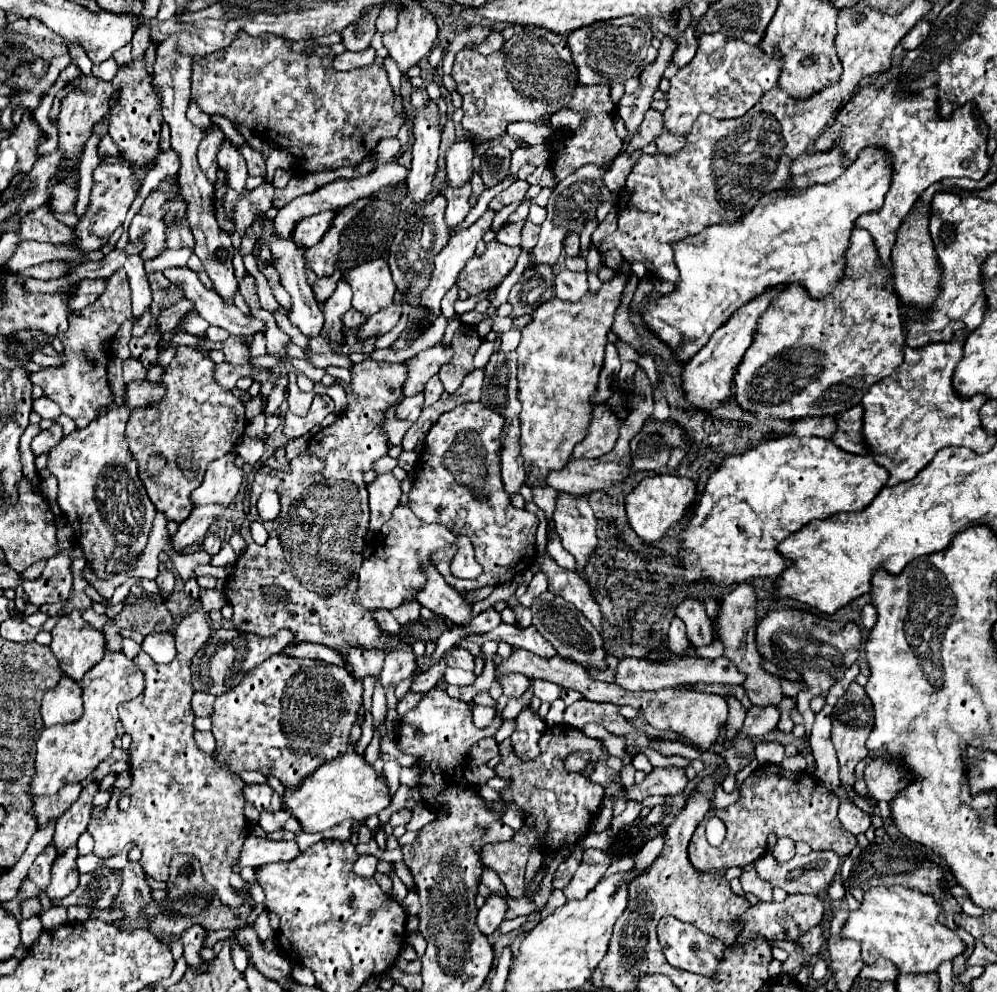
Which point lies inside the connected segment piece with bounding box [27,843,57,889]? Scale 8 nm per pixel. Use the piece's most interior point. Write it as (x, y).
(39, 873)

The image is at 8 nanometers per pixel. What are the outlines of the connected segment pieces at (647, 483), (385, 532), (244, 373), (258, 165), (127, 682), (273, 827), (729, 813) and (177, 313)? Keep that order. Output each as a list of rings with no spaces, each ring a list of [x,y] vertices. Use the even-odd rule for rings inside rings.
[[[653,475],[645,477],[625,499],[625,509],[629,523],[633,531],[645,541],[645,543],[655,543],[659,541],[669,527],[673,527],[677,521],[683,519],[687,509],[693,505],[697,497],[697,487],[693,479],[687,477],[677,477],[677,475]]]
[[[397,505],[391,519],[381,527],[377,535],[375,551],[369,559],[363,561],[359,569],[359,587],[355,593],[355,603],[367,611],[375,609],[393,609],[401,603],[413,601],[415,589],[425,583],[425,575],[419,571],[419,561],[429,559],[429,555],[445,545],[451,545],[455,535],[441,527],[419,521],[407,505]]]
[[[221,363],[221,365],[215,365],[217,371],[217,383],[221,383],[221,387],[225,389],[233,389],[237,379],[241,377],[251,377],[251,367],[249,365],[233,365],[233,363]]]
[[[249,145],[239,147],[239,151],[241,151],[241,155],[243,155],[245,163],[247,163],[249,175],[259,175],[259,177],[263,177],[263,175],[265,175],[265,159],[263,159],[263,155],[261,155],[259,151],[251,149]]]
[[[105,651],[105,657],[85,673],[81,687],[85,701],[83,717],[69,725],[43,729],[39,737],[35,775],[31,783],[33,795],[53,795],[63,785],[81,783],[95,771],[95,767],[113,751],[113,739],[117,737],[115,723],[119,721],[117,707],[123,701],[135,699],[143,691],[145,677],[121,651]]]
[[[285,810],[278,812],[262,812],[259,817],[260,826],[268,833],[284,828],[285,823],[291,817]]]
[[[761,765],[741,785],[739,799],[719,811],[721,821],[727,825],[727,841],[719,847],[707,843],[704,829],[706,816],[689,841],[689,861],[697,871],[745,867],[765,853],[767,837],[771,833],[777,833],[777,837],[791,837],[793,841],[805,841],[813,851],[835,851],[837,855],[847,857],[857,847],[857,839],[841,827],[837,819],[837,803],[839,797],[823,783],[817,783],[809,771],[789,773],[779,765]]]
[[[181,299],[181,301],[177,301],[177,303],[173,303],[169,309],[165,309],[161,315],[159,315],[159,329],[161,329],[161,333],[169,333],[169,331],[173,331],[173,327],[183,319],[183,315],[187,313],[187,311],[191,311],[195,305],[193,305],[193,301],[189,301],[189,299]]]

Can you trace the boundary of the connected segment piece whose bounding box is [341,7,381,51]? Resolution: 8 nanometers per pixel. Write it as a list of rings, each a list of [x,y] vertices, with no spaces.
[[[377,7],[369,9],[365,15],[361,15],[361,21],[355,21],[353,25],[349,25],[341,31],[341,43],[345,45],[345,49],[361,51],[361,49],[369,47],[371,37],[375,33],[375,19],[377,19],[379,11],[381,9],[377,9]]]

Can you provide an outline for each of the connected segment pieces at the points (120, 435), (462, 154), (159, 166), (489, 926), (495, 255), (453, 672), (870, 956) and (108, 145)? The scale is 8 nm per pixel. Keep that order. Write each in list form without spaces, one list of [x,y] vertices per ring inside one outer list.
[[[109,403],[101,407],[99,417],[85,429],[75,429],[67,435],[49,453],[47,463],[47,469],[59,479],[59,507],[99,579],[109,579],[105,571],[109,557],[119,561],[128,551],[145,549],[157,513],[137,475],[137,461],[129,453],[125,439],[127,421],[129,409],[125,405]]]
[[[459,139],[447,149],[447,183],[467,183],[471,179],[473,155],[475,145],[471,139]]]
[[[172,149],[159,154],[154,167],[145,176],[141,189],[126,215],[125,221],[122,225],[123,232],[115,245],[115,249],[124,249],[127,245],[129,241],[128,229],[131,221],[139,211],[143,201],[149,196],[149,193],[157,187],[159,181],[163,180],[166,176],[177,174],[179,167],[179,156]]]
[[[493,893],[485,901],[485,905],[479,909],[479,915],[477,915],[477,927],[479,927],[479,931],[483,935],[491,937],[497,931],[497,927],[501,925],[505,911],[507,911],[507,903],[499,895]]]
[[[494,239],[483,255],[473,255],[457,277],[457,285],[469,295],[497,287],[505,275],[515,267],[521,247],[511,247]]]
[[[447,667],[447,673],[444,677],[447,683],[457,686],[473,685],[476,678],[473,672],[452,667]]]
[[[901,885],[873,887],[863,895],[861,907],[849,913],[841,937],[861,945],[861,955],[867,965],[873,965],[877,957],[885,957],[893,961],[901,973],[933,973],[941,961],[951,961],[965,949],[955,931],[937,921],[939,913],[941,905],[933,895]]]
[[[105,135],[99,143],[99,157],[105,159],[105,155],[113,155],[113,157],[117,155],[117,145],[113,143],[113,139],[109,135]]]

